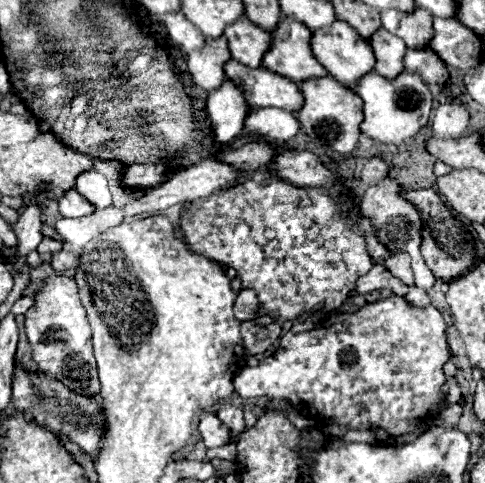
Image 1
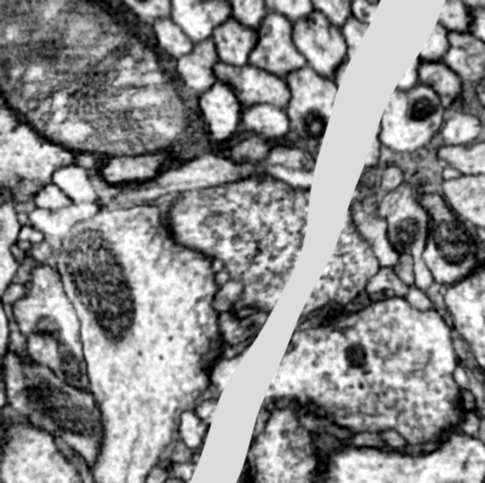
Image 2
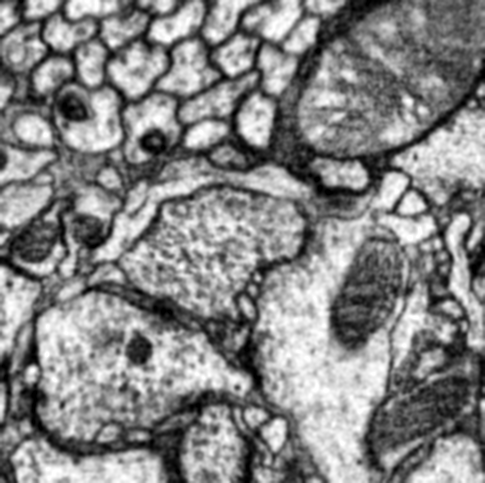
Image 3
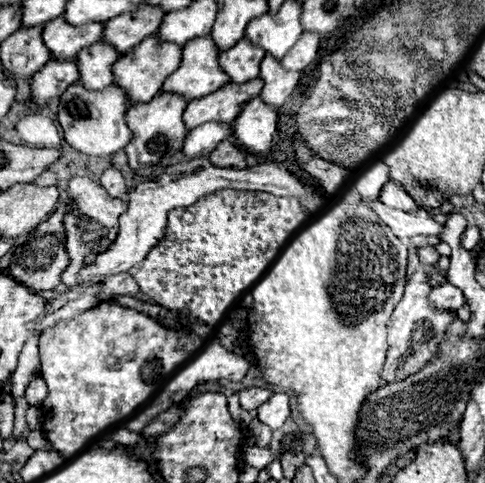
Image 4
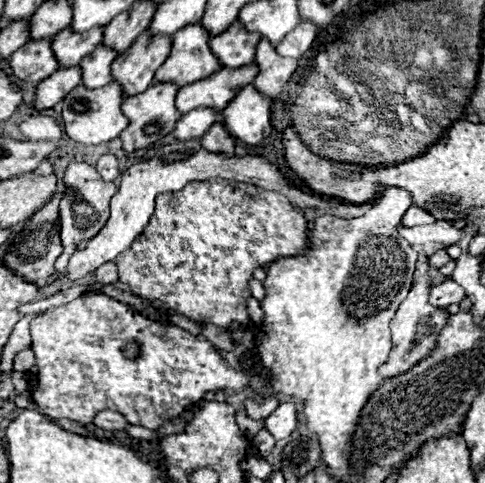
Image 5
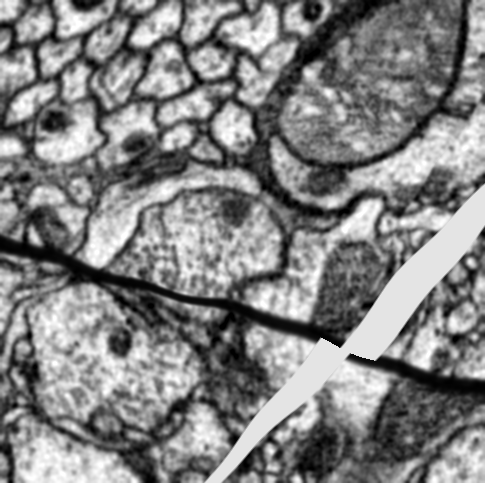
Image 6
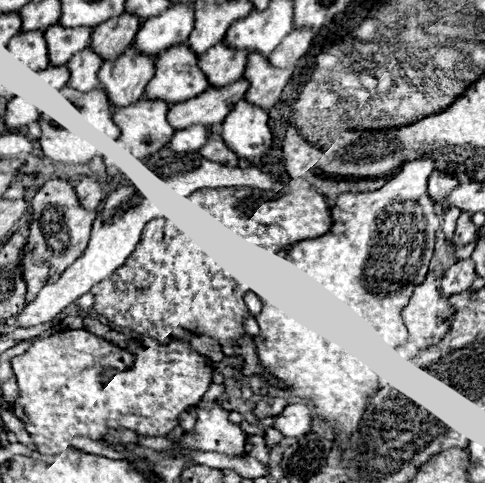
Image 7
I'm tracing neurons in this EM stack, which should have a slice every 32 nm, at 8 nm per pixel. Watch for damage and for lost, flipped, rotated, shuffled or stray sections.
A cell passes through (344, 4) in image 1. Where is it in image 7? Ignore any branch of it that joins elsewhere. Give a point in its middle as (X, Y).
(109, 41)

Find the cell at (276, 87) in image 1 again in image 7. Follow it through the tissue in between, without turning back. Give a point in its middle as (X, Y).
(209, 111)

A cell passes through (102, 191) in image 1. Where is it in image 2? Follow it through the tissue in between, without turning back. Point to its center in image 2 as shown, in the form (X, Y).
(71, 181)

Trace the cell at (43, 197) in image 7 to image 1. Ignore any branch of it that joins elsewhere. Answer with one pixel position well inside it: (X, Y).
(397, 223)

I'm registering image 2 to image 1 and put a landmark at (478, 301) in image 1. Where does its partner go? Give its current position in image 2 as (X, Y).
(477, 304)

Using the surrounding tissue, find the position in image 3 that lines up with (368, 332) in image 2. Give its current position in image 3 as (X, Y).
(126, 326)

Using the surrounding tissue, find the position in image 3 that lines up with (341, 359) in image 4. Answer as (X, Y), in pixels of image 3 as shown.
(344, 376)

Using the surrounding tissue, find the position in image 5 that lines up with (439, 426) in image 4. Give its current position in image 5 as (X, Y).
(446, 416)

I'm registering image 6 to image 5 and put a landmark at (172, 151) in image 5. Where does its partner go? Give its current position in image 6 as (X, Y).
(158, 164)

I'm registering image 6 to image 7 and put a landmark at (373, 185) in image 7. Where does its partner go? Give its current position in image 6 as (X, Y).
(326, 224)

